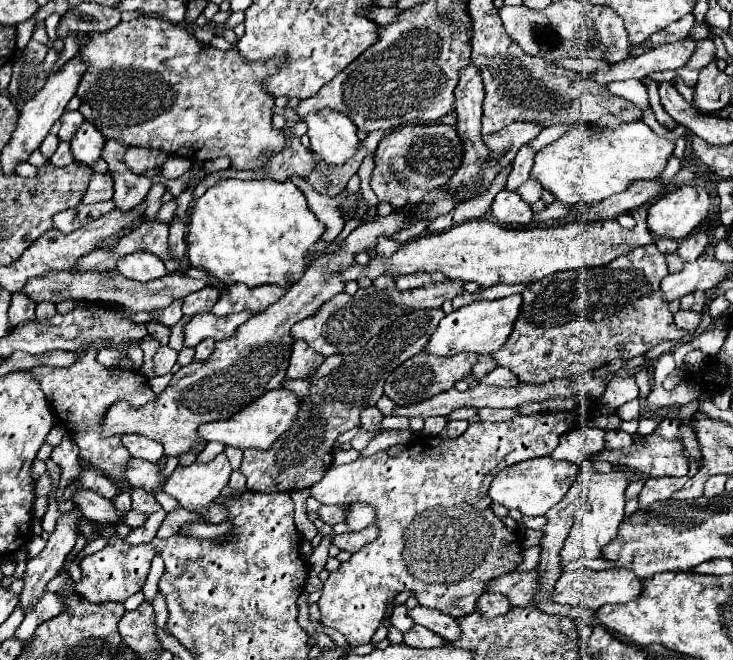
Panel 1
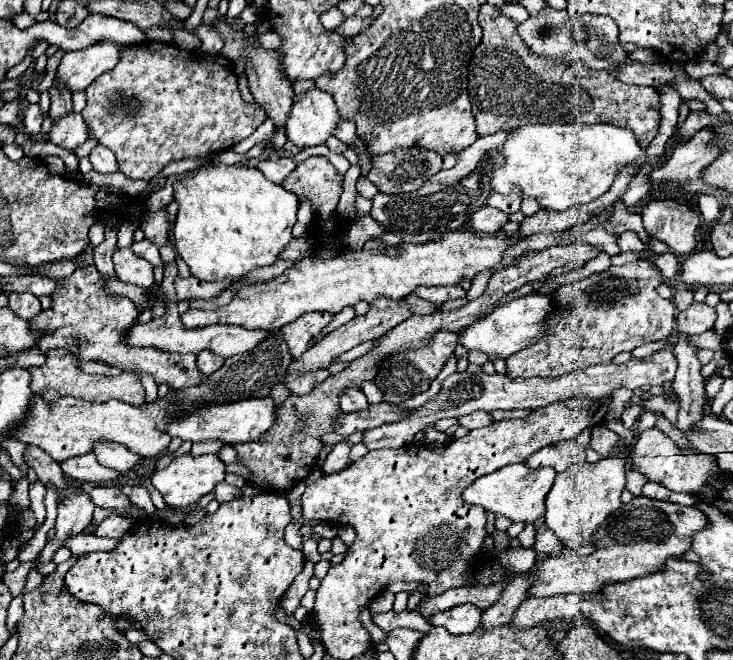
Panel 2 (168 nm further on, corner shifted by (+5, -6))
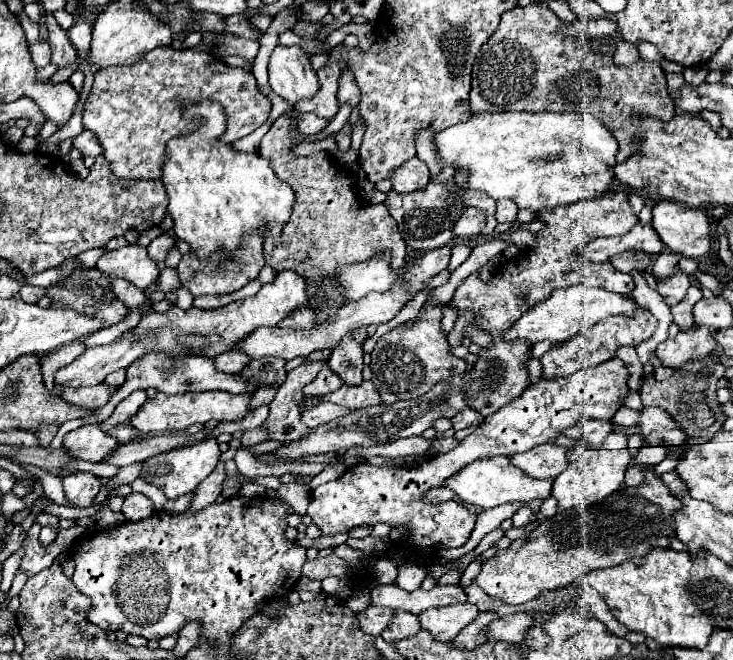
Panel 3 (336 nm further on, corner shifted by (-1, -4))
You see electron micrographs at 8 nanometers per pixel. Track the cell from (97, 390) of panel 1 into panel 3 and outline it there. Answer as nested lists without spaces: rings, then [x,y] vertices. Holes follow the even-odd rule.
[[[101,382],[91,388],[67,388],[67,390],[63,390],[61,396],[69,404],[77,404],[83,408],[101,408],[111,400],[111,396],[115,392],[117,392],[117,388],[111,388],[109,384]]]

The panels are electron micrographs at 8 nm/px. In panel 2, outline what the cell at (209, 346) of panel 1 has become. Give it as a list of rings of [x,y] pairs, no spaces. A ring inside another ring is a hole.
[[[199,352],[197,354],[197,366],[201,368],[203,374],[211,374],[211,372],[217,372],[221,366],[223,366],[223,358],[221,356],[213,356],[211,352]]]

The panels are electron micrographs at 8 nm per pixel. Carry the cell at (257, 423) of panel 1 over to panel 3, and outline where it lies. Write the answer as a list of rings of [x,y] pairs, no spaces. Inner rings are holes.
[[[159,392],[155,400],[147,400],[143,408],[139,408],[139,412],[131,418],[131,424],[145,434],[169,434],[169,432],[183,432],[193,424],[207,424],[209,420],[237,422],[253,412],[251,398],[253,394],[231,394],[231,392],[185,392],[175,396]]]

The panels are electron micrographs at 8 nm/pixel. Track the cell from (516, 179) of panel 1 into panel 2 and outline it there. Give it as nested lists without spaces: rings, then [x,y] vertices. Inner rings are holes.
[[[513,190],[513,194],[509,196],[501,196],[501,194],[491,194],[489,200],[487,200],[489,206],[501,210],[503,214],[513,214],[513,212],[519,212],[519,206],[521,206],[521,196],[517,196],[517,190]]]

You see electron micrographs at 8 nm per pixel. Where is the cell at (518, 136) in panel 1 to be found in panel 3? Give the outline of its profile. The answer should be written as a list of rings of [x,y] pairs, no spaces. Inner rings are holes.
[[[455,176],[447,182],[429,182],[423,190],[417,190],[415,194],[395,194],[391,190],[387,194],[387,200],[383,202],[393,216],[393,220],[399,224],[399,232],[403,234],[403,240],[413,250],[433,250],[439,246],[445,246],[453,238],[453,224],[455,218],[467,208],[463,204],[467,186],[455,184]]]

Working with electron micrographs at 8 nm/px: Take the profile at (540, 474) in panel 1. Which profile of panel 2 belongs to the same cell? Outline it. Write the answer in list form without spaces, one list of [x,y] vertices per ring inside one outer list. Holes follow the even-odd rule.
[[[523,462],[521,464],[509,464],[505,468],[499,468],[491,474],[477,478],[473,484],[469,484],[463,490],[461,498],[467,504],[481,506],[487,512],[503,514],[503,516],[511,518],[513,522],[533,522],[533,520],[545,516],[545,496],[547,496],[549,488],[553,486],[555,476],[557,476],[557,472],[553,472],[553,468],[531,470]]]

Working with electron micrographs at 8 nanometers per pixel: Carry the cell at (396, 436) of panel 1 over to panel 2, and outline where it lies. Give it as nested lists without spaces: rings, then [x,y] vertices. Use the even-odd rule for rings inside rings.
[[[663,348],[651,356],[645,358],[631,358],[627,364],[601,364],[601,366],[591,366],[585,370],[577,370],[573,374],[565,374],[561,378],[511,378],[511,376],[501,376],[501,374],[485,374],[485,372],[455,372],[449,378],[441,382],[439,394],[425,402],[421,408],[415,408],[407,416],[403,416],[397,422],[391,424],[381,424],[377,428],[369,428],[363,432],[363,444],[369,450],[379,450],[379,448],[403,448],[413,442],[413,436],[427,428],[433,426],[441,418],[459,418],[465,414],[471,414],[475,410],[491,412],[491,410],[513,410],[513,408],[541,408],[559,400],[567,400],[571,396],[583,394],[589,398],[603,398],[609,396],[613,390],[627,386],[627,388],[643,388],[643,386],[657,386],[671,382],[677,370],[677,360],[673,354],[673,348]]]

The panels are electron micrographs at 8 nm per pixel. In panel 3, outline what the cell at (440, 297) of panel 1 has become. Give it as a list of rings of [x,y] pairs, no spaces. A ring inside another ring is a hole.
[[[311,362],[311,364],[303,364],[299,368],[293,368],[287,374],[287,380],[279,386],[279,392],[275,396],[275,400],[269,404],[271,414],[265,420],[265,428],[269,432],[269,436],[273,440],[281,440],[281,442],[293,442],[295,438],[303,438],[303,434],[307,434],[307,426],[303,426],[299,414],[299,400],[305,398],[303,388],[315,380],[315,374],[319,374],[319,370],[325,366],[327,362]]]

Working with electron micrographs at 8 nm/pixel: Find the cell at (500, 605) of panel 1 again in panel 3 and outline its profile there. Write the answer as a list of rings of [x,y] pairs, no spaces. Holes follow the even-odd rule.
[[[465,602],[465,604],[453,604],[453,606],[425,610],[419,614],[419,622],[425,630],[429,630],[433,634],[433,638],[449,642],[465,626],[469,626],[477,618],[477,614],[479,614],[477,606]]]

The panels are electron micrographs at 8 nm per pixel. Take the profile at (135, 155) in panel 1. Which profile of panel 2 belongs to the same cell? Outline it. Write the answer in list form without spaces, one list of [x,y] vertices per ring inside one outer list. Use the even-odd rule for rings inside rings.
[[[97,144],[97,148],[91,150],[89,160],[91,160],[95,172],[109,174],[109,172],[115,172],[117,170],[117,160],[115,160],[113,152],[109,152],[109,148],[105,148],[101,144]]]

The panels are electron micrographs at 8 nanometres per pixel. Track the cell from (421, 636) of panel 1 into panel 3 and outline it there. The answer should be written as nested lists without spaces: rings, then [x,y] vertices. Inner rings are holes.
[[[397,610],[391,626],[387,626],[387,630],[383,630],[381,636],[393,644],[393,642],[399,642],[403,638],[411,638],[411,634],[417,634],[419,630],[421,630],[421,626],[419,626],[417,616],[403,612],[403,610]]]

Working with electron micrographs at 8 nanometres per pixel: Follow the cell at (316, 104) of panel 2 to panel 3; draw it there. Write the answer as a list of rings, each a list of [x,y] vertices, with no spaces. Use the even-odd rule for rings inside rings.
[[[277,46],[269,58],[269,86],[295,108],[299,100],[311,100],[319,92],[319,78],[299,46]]]

